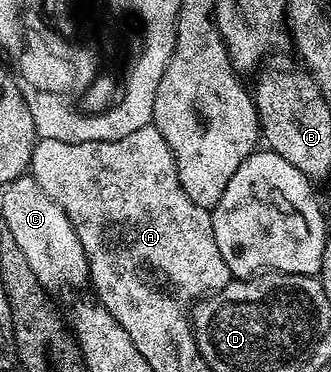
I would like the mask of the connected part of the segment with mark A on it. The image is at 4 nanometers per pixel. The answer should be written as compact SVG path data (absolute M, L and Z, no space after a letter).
M155 124L142 126L138 130L134 130L134 134L126 134L126 138L121 138L118 141L69 143L58 142L53 138L37 139L30 165L30 175L38 182L38 186L42 186L42 190L46 190L46 194L50 194L50 198L54 198L54 202L58 202L58 206L62 206L62 210L66 210L66 218L70 218L70 222L78 234L78 242L82 242L82 250L86 250L88 255L88 274L91 287L94 290L106 290L108 282L114 280L116 270L124 270L124 266L128 270L130 264L136 266L144 260L161 265L163 269L167 269L170 276L175 277L176 281L188 283L192 287L215 290L225 288L229 280L233 279L226 262L222 262L222 253L218 251L218 242L214 242L211 211L190 202L190 194L186 194L186 190L182 190L182 186L178 182L178 166L174 154L170 150L166 138L162 138L162 134L156 129Z

